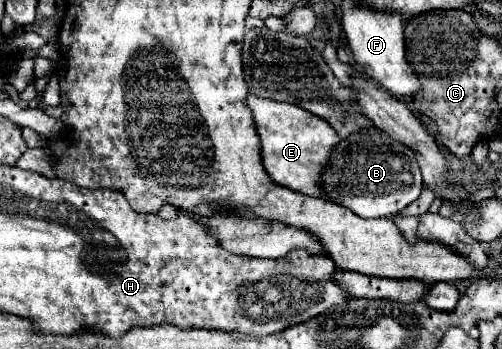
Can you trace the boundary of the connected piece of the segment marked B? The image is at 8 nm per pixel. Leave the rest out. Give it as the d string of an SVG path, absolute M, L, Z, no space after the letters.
M379 127L361 129L351 133L331 151L321 173L323 197L351 209L355 215L369 217L389 217L413 203L423 191L421 171L415 159L415 151L395 141Z

